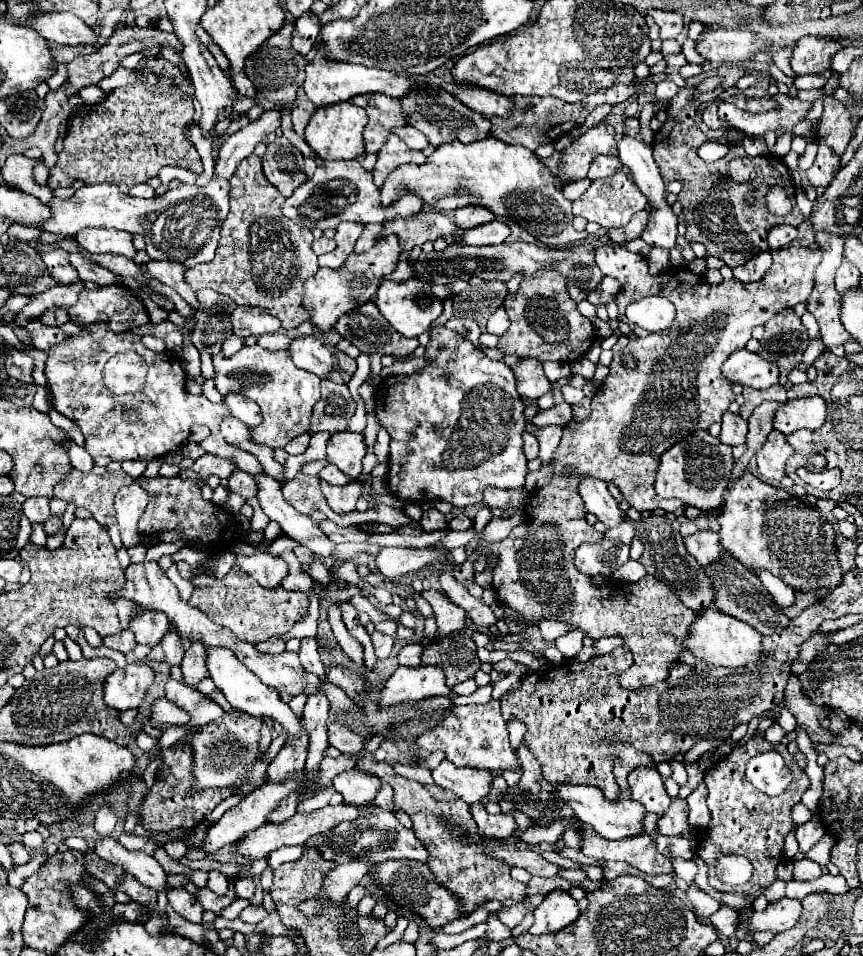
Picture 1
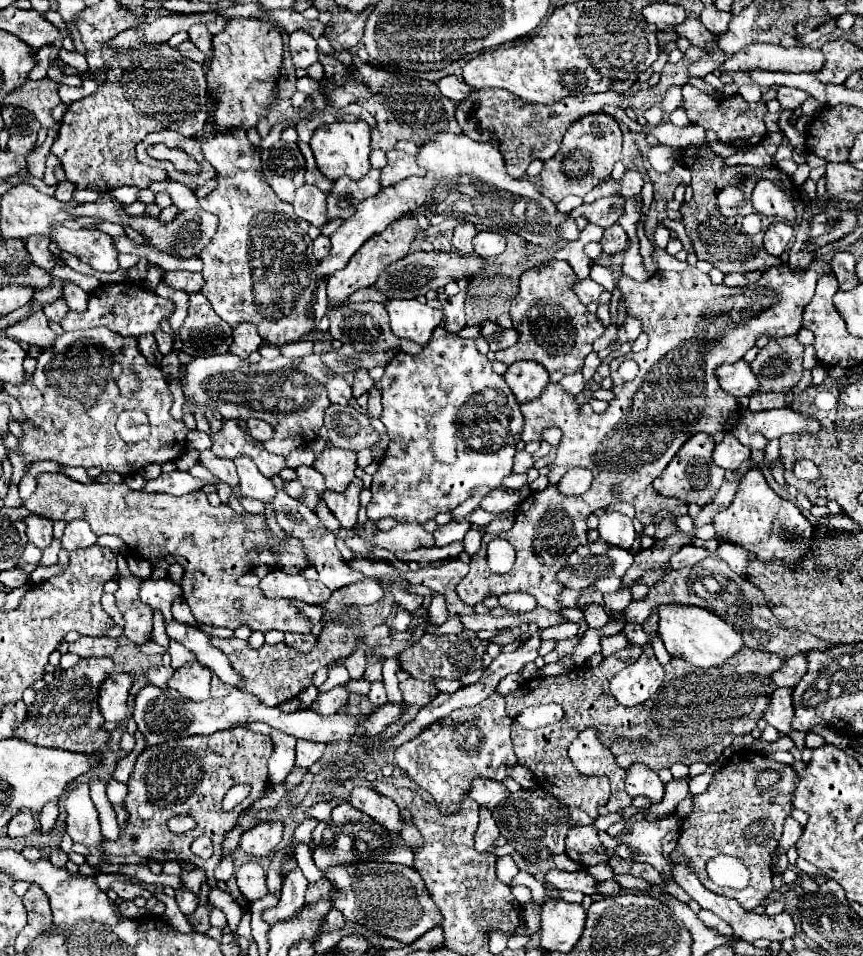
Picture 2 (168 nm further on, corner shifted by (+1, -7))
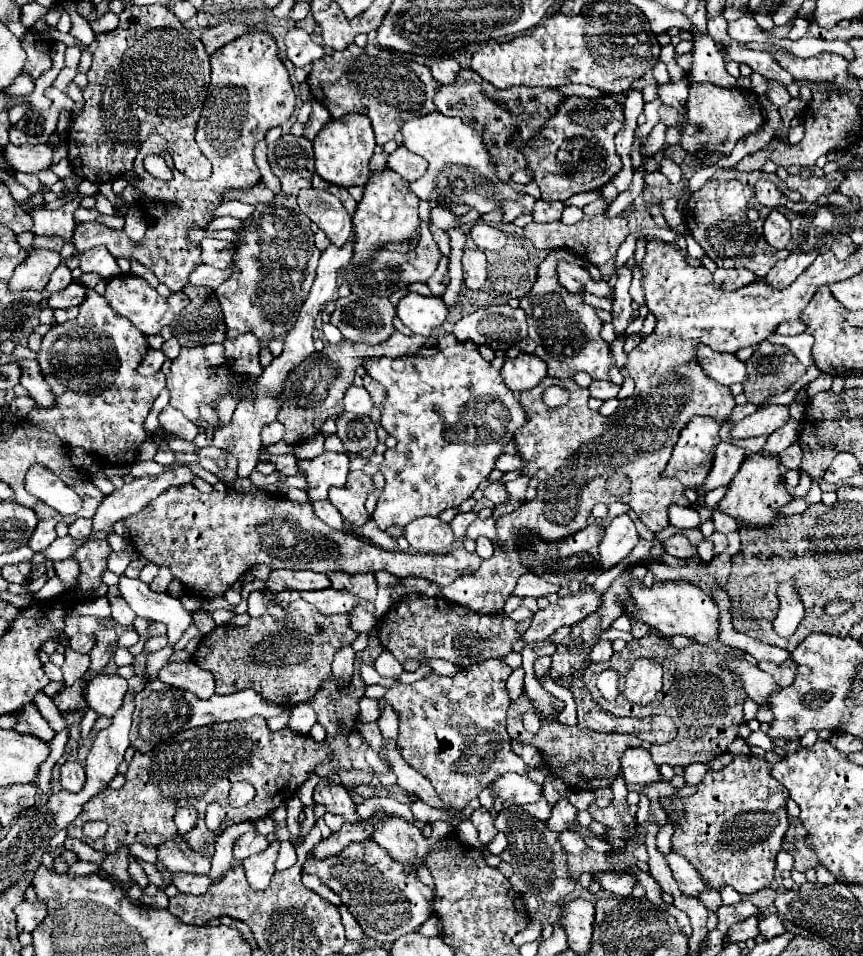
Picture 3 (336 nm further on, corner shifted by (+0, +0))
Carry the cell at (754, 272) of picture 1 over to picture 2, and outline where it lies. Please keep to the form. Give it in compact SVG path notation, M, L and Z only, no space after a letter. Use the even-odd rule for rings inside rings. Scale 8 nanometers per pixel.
M751 272L751 274L727 274L723 284L725 286L747 286L747 284L759 280L759 276L761 276L759 272Z

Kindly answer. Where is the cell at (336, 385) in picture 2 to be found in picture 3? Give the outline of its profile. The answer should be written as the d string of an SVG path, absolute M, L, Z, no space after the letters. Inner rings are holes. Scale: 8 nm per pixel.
M350 385L346 389L346 393L344 393L344 409L346 411L362 417L362 415L370 415L370 407L372 407L372 399L364 387Z

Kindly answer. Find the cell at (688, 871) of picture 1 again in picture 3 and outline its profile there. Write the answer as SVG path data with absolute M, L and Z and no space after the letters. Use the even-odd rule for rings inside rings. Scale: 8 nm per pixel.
M764 915L764 917L760 919L758 927L760 927L760 933L762 933L766 939L772 939L772 937L782 935L782 933L786 931L784 921L782 921L780 915Z

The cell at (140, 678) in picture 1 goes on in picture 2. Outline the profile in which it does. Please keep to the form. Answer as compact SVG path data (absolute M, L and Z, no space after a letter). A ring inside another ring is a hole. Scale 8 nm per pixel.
M111 674L103 680L99 688L99 710L107 722L123 722L127 714L127 694L131 682L133 676L129 674Z

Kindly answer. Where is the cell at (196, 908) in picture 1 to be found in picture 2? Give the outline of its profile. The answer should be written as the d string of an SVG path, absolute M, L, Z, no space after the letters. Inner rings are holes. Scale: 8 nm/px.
M181 882L181 886L177 888L177 896L175 896L175 900L177 900L177 904L179 904L179 908L181 908L181 912L183 914L193 914L195 912L195 908L199 906L199 898L197 898L197 894L193 894L193 892L189 892L187 888L185 888L185 884Z

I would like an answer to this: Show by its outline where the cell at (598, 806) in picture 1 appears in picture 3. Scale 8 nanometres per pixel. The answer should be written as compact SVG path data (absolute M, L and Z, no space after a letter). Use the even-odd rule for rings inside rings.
M672 851L672 853L664 855L664 859L666 859L668 867L672 869L672 875L674 875L674 879L676 879L676 883L678 883L678 887L680 887L680 891L684 895L696 897L700 891L708 889L704 885L704 881L698 877L696 869L682 855L678 855L676 851Z

